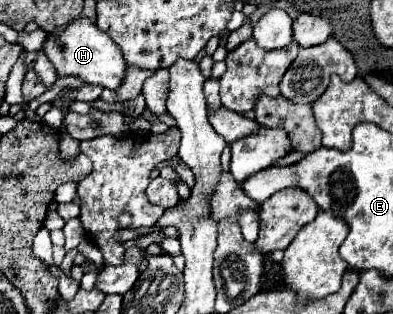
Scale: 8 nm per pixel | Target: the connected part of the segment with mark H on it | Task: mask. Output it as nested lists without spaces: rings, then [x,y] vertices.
[[[76,18],[74,22],[70,22],[62,30],[60,38],[50,38],[44,44],[44,52],[48,60],[54,64],[54,68],[58,70],[58,76],[70,76],[70,74],[80,76],[84,82],[98,84],[108,90],[120,88],[128,68],[118,44],[114,44],[112,38],[106,32],[98,30],[98,26],[88,18]]]

